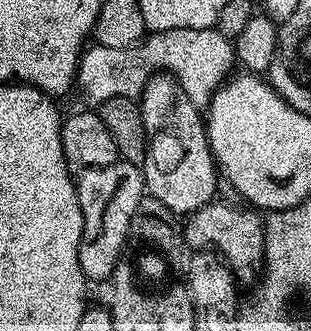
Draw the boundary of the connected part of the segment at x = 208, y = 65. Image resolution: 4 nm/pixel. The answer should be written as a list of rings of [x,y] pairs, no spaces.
[[[180,29],[179,31],[163,31],[146,36],[140,43],[129,49],[119,47],[103,47],[93,43],[81,54],[81,62],[77,65],[76,88],[89,101],[100,103],[116,97],[140,98],[145,84],[150,77],[162,72],[175,77],[189,93],[189,81],[193,73],[197,77],[207,79],[228,78],[234,72],[235,45],[218,31],[211,29]]]

